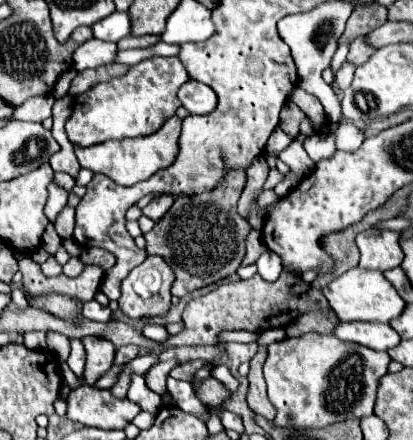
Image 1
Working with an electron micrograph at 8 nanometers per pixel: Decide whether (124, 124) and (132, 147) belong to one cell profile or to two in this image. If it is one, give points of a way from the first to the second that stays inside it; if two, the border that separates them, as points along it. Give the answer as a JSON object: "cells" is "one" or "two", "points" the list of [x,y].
{"cells":"two","points":[[74,146],[88,148],[89,146],[101,144],[101,142],[112,139],[150,136],[157,132],[171,116],[176,115]]}

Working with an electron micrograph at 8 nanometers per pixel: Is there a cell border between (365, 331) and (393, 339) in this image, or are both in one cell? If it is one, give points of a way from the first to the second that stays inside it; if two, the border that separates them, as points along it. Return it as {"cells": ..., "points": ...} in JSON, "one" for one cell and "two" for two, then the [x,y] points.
{"cells":"one","points":[[379,339]]}

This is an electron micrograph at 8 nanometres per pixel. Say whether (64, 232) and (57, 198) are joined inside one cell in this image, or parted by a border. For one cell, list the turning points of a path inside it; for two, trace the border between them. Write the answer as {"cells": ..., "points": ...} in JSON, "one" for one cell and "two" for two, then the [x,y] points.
{"cells":"two","points":[[54,223],[56,222],[56,219],[59,217],[59,214],[68,206]]}

